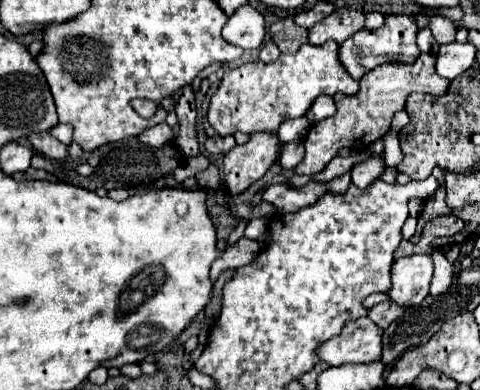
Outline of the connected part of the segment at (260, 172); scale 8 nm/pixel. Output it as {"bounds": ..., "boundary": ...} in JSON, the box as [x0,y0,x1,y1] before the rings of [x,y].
{"bounds":[224,132,282,196],"boundary":[[[258,132],[242,146],[234,146],[224,156],[224,184],[232,196],[242,194],[278,162],[282,140],[278,134]]]}

